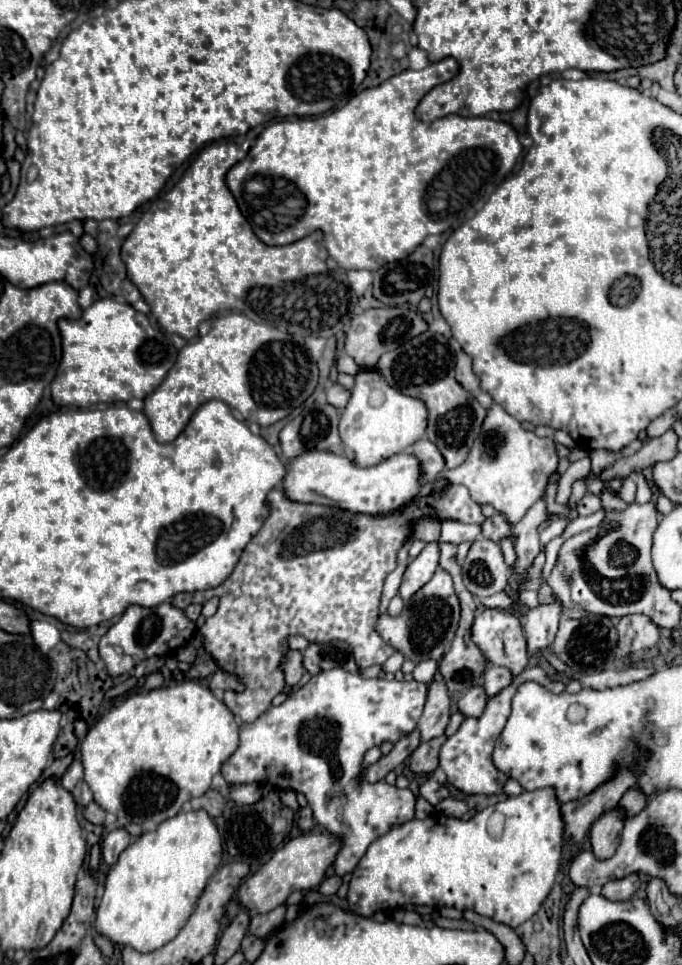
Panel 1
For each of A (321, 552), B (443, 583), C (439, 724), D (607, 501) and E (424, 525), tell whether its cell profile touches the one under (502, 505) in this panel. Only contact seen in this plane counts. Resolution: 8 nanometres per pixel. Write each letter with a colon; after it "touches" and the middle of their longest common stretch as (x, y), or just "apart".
A: touches (468, 492)
B: apart
C: apart
D: apart
E: apart

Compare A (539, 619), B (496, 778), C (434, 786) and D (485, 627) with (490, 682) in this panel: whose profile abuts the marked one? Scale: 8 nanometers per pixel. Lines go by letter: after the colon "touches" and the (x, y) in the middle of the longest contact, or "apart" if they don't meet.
A: apart
B: touches (503, 690)
C: apart
D: touches (503, 667)

